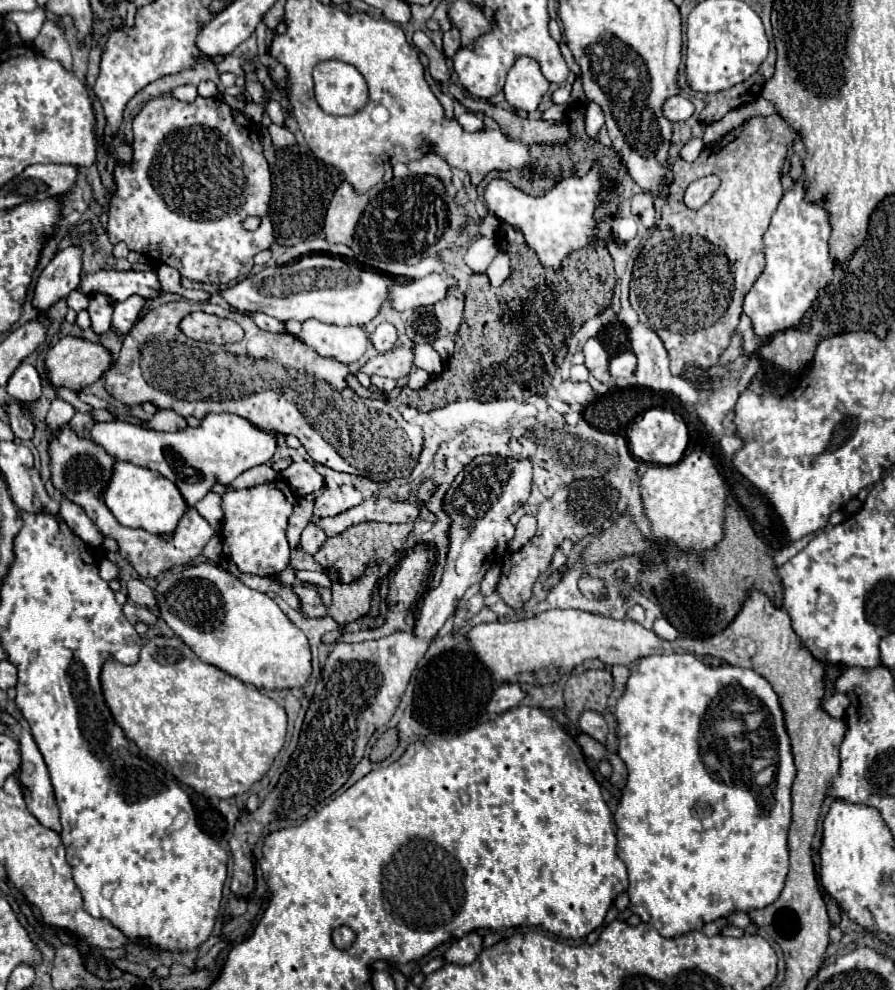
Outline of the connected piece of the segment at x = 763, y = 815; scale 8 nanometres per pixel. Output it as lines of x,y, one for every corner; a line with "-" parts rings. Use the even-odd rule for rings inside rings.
692,653
650,655
636,663
626,691
616,705
616,719
620,737
618,755
628,767
628,781
614,813
618,827
616,853
624,861
630,879
628,909
644,923
654,925
662,937
680,937
690,931
702,931
706,923
728,919
732,913
748,913
772,905
788,873
786,837
790,825
790,787
796,767
782,709
770,683
750,669
730,665
708,667
-
720,689
728,691
728,697
750,701
754,715
764,717
764,721
760,721
760,757
768,757
776,761
776,765
758,771
758,779
750,765
732,765
732,761
716,763
714,757
704,755
702,741
696,745
696,733
702,729
708,701
718,697
-
760,785
772,787
772,799
756,797
762,791

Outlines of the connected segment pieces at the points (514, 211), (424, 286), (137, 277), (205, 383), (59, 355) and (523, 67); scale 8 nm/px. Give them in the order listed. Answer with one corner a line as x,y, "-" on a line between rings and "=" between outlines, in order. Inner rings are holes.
592,165
592,169
584,175
584,177
574,177
574,179
562,179
558,185
554,185
550,191
546,191
542,197
530,197
518,189
514,189
508,181
496,179
490,181
486,187
486,203
488,209
492,213
496,213
502,221
506,221
508,225
512,225
514,229
518,229
524,239
526,245
536,253
538,261
546,267
546,269
560,269
562,259
566,259
574,249
584,249
588,245
594,245
600,239
600,231
606,223
606,219
614,217
620,213
620,193
618,193
618,179
616,185
612,185
612,181
608,181
608,177
604,177
604,169
600,169
600,165
=
432,273
424,279
416,279
404,285
396,285
388,291
388,297
394,301
394,309
406,311
422,305
434,305
436,301
444,301
448,289
458,287
458,281
452,275
=
104,269
96,273
82,273
80,293
104,293
112,301
124,301
130,295
140,295
144,299
154,299
162,295
160,281
154,271
114,271
=
172,301
152,309
136,321
136,325
126,335
122,355
112,365
112,373
106,375
106,389
124,405
142,405
150,401
158,409
172,409
182,417
204,419
208,413
234,413
252,421
252,425
258,429
268,429
268,433
298,437
314,463
326,465
338,473
362,475
376,483
408,477
418,463
420,451
424,449
422,427
404,421
388,401
360,399
344,381
348,373
348,365
320,357
314,349
290,333
268,333
258,329
258,325
246,313
224,309
208,301
-
192,311
204,311
240,321
246,335
236,345
212,345
186,339
186,335
178,329
178,323
=
62,337
56,345
52,345
48,349
44,361
46,361
46,381
54,389
66,387
66,389
78,393
86,385
100,379
100,375
110,367
112,357
102,345
96,345
96,343
90,343
84,339
76,339
76,337
=
520,57
508,71
504,95
514,109
534,111
548,87
550,81
540,73
540,65
532,57

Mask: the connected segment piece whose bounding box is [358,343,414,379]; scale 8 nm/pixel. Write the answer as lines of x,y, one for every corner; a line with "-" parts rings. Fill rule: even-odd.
410,343
410,345
396,347
396,349
388,351
388,353
382,353
378,357
370,359
362,367
358,367
358,371
368,373
370,377
372,375
382,375
382,377
398,379
398,377
408,375
412,367
414,365
412,365
412,343

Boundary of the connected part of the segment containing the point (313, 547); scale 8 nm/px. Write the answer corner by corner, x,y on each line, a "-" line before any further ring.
310,521
310,523
308,523
308,527
302,531
300,549
302,549
302,551
306,551
308,555
314,555
314,553
320,549
320,545
324,545
324,541
326,541
324,531
322,531
322,529
318,529
318,527
314,525
314,521

